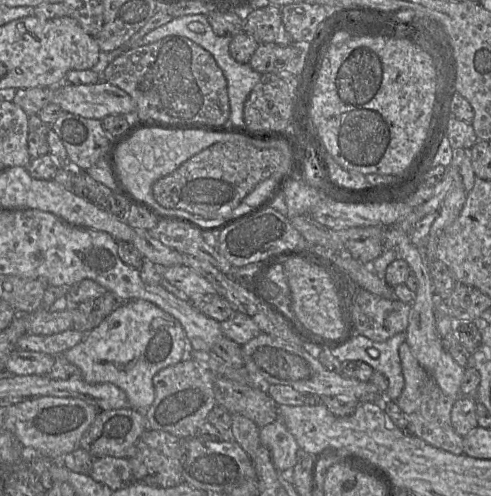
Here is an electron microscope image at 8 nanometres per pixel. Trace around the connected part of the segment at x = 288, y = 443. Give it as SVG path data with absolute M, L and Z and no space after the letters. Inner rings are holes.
M276 419L261 428L260 441L269 451L275 468L281 473L289 474L296 464L300 448L282 420Z

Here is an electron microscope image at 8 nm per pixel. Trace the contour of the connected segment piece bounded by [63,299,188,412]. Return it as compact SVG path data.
M138 299L120 302L80 343L63 354L81 370L84 381L116 385L126 393L130 408L144 412L155 399L153 377L161 369L184 360L188 342L175 317L150 301Z

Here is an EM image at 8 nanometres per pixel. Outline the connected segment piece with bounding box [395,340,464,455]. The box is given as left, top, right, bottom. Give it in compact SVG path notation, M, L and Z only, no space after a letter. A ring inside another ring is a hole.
M406 340L399 347L399 357L405 386L395 402L411 424L411 434L438 449L454 455L464 454L463 437L456 433L451 424L451 410L456 400L447 396L419 364Z

